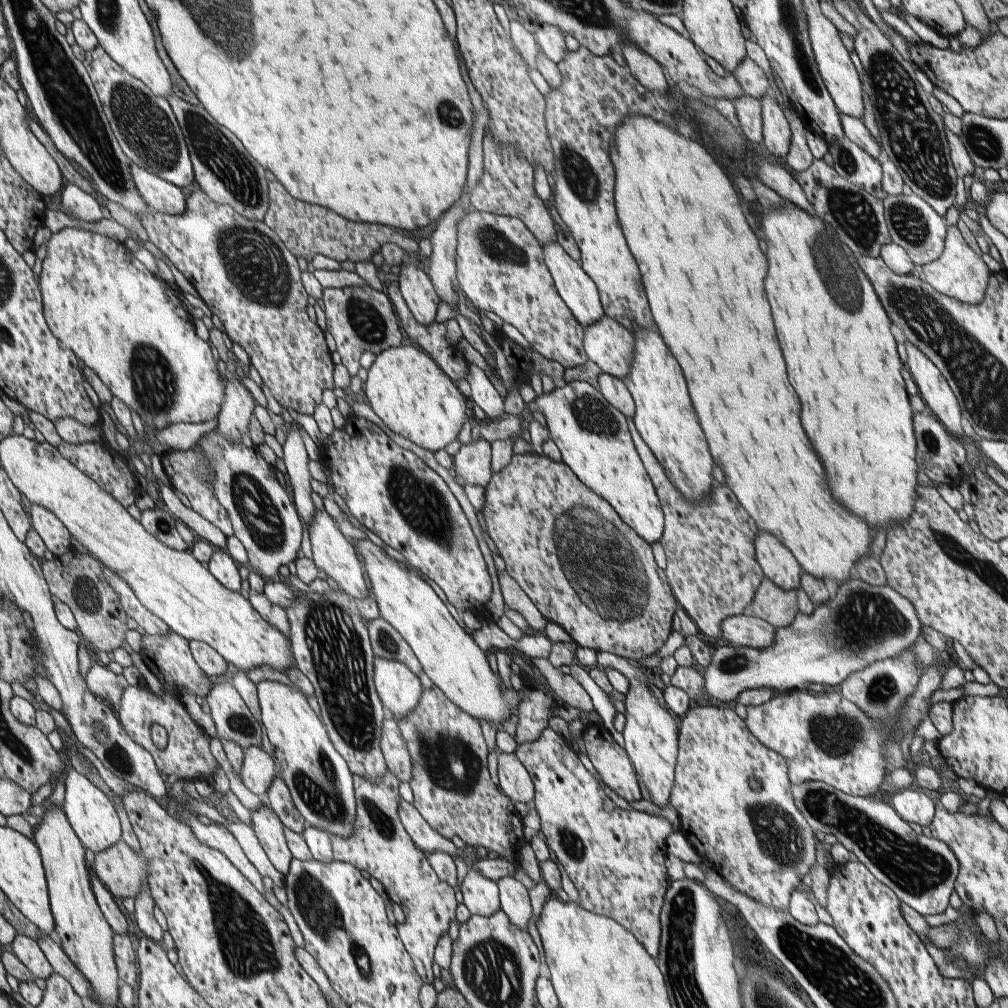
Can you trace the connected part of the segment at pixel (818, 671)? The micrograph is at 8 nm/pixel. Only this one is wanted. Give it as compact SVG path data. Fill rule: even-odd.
M851 579L849 581L842 582L837 592L837 597L832 601L828 600L826 603L822 603L814 609L814 612L810 614L804 614L802 611L798 611L794 620L785 627L780 627L775 630L775 637L772 644L767 649L757 649L752 647L737 647L737 646L720 646L712 655L712 663L704 672L705 691L707 692L706 702L717 705L733 705L737 696L746 689L770 689L774 694L786 693L788 691L808 691L810 684L822 684L822 686L833 686L841 684L846 680L847 676L852 675L855 672L864 670L867 666L874 664L876 661L883 661L884 659L893 659L902 654L904 650L910 649L916 643L916 638L921 633L921 622L917 617L913 604L906 600L899 592L896 592L894 588L890 588L888 584L877 587L864 582L862 579Z

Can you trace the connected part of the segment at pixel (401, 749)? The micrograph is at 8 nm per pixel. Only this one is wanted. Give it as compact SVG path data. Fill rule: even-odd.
M385 720L381 737L381 749L388 761L389 771L398 777L400 782L412 780L412 759L405 738L398 729L396 720Z

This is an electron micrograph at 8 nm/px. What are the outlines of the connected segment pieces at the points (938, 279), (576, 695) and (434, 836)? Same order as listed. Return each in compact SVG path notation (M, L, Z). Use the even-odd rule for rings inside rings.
M956 225L947 227L945 247L942 256L922 267L924 280L943 295L963 303L977 305L982 302L992 272L981 256L976 254L962 237Z
M522 652L518 653L540 670L546 678L547 686L555 692L561 705L572 706L572 708L578 708L578 710L588 713L593 712L594 705L591 696L566 669L555 668L548 659L528 659Z
M401 799L398 812L402 824L418 848L424 852L444 851L453 857L460 854L454 843L436 832L413 804Z

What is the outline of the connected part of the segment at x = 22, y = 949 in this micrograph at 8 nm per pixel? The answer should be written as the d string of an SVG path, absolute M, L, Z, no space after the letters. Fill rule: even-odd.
M17 935L9 949L28 968L33 978L44 978L46 980L49 974L52 974L51 964L34 939L26 935Z

